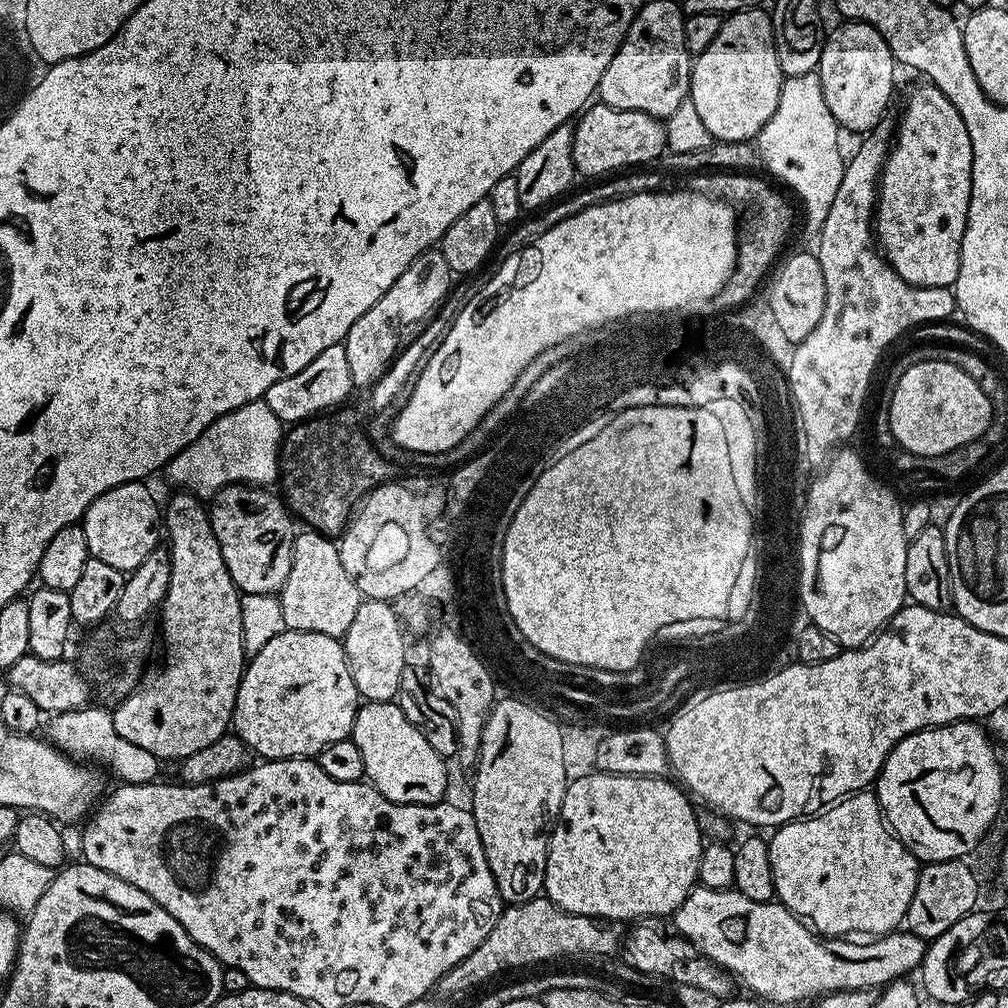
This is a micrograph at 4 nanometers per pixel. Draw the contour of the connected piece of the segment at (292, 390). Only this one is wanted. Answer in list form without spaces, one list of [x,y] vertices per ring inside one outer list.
[[[343,344],[329,346],[327,350],[322,350],[310,366],[305,366],[303,370],[298,370],[298,374],[290,374],[290,378],[282,378],[266,390],[262,399],[274,414],[278,414],[281,425],[295,426],[305,420],[310,420],[314,416],[327,413],[329,410],[336,410],[348,395],[353,395],[354,389],[350,378],[350,362],[346,358],[346,350]]]

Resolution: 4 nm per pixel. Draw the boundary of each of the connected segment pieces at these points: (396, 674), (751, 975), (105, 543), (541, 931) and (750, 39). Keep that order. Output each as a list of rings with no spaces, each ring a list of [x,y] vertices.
[[[365,599],[350,622],[350,630],[342,638],[344,653],[354,678],[354,686],[365,701],[395,701],[400,694],[402,670],[406,667],[404,660],[404,636],[406,628],[391,603],[387,600]]]
[[[697,886],[692,889],[692,893],[684,899],[682,906],[678,911],[674,913],[674,921],[676,920],[675,931],[679,933],[685,940],[696,948],[697,953],[703,956],[705,959],[712,962],[720,969],[723,969],[735,978],[740,980],[749,988],[753,997],[759,998],[761,1001],[767,1002],[767,1000],[773,1000],[776,1004],[796,1004],[799,1000],[808,1000],[811,996],[815,998],[821,998],[830,995],[832,992],[838,991],[856,991],[863,988],[883,989],[885,986],[892,983],[893,980],[898,980],[907,977],[907,972],[915,973],[919,969],[920,964],[924,961],[924,953],[926,951],[926,942],[922,938],[918,938],[915,932],[907,930],[897,930],[889,932],[883,936],[877,936],[875,938],[863,939],[860,938],[821,938],[805,921],[801,920],[799,916],[795,916],[791,910],[785,908],[783,904],[779,902],[750,902],[750,898],[746,898],[746,894],[735,891],[732,888],[705,888],[703,886]]]
[[[135,480],[134,482],[126,482],[122,486],[114,486],[110,490],[106,490],[98,498],[94,498],[94,502],[90,502],[90,506],[84,512],[82,527],[86,534],[86,546],[88,547],[88,555],[99,558],[102,562],[114,566],[114,570],[129,574],[145,561],[146,556],[151,552],[157,551],[156,544],[156,528],[162,524],[162,508],[156,505],[156,500],[152,497],[152,492],[147,488],[147,483]]]
[[[547,898],[505,907],[498,922],[494,922],[494,930],[482,938],[482,946],[478,946],[474,954],[462,958],[458,966],[443,976],[438,992],[444,996],[468,992],[475,984],[484,984],[507,968],[524,968],[527,964],[540,964],[543,960],[556,960],[559,956],[608,956],[621,947],[622,932],[616,928],[619,927],[610,920],[563,912]]]
[[[763,7],[747,8],[741,12],[733,12],[721,23],[718,30],[718,38],[714,38],[714,42],[710,42],[710,46],[706,46],[704,52],[699,53],[692,61],[692,79],[690,81],[690,99],[694,102],[694,110],[698,110],[698,115],[702,117],[706,130],[710,130],[713,141],[723,142],[726,144],[742,144],[745,142],[755,141],[756,136],[762,130],[762,126],[766,126],[766,122],[770,122],[770,118],[774,114],[774,110],[778,110],[778,98],[780,91],[785,82],[784,72],[778,66],[778,54],[776,53],[776,35],[772,33],[772,17]]]

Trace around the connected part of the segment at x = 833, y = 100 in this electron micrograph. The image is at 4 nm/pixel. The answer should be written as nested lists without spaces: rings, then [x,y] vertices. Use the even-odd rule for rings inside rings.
[[[844,22],[841,28],[827,33],[820,50],[818,75],[826,106],[845,133],[867,134],[885,119],[884,111],[892,100],[898,65],[884,44],[882,34],[869,24]]]

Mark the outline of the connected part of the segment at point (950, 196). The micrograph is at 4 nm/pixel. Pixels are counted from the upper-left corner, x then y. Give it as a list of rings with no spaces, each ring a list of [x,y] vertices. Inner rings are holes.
[[[930,82],[921,85],[921,88],[909,94],[904,104],[900,128],[898,124],[888,161],[884,163],[884,170],[880,174],[874,235],[884,259],[907,284],[916,284],[919,288],[952,288],[958,278],[962,238],[968,225],[972,193],[972,147],[970,134],[966,134],[966,122],[962,114],[954,110],[950,98],[946,98],[946,94],[942,94],[942,90]]]

